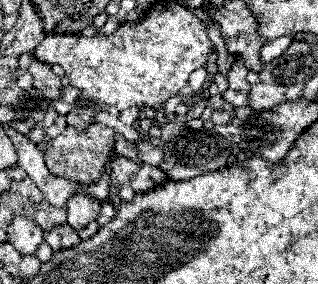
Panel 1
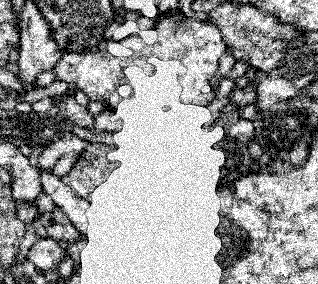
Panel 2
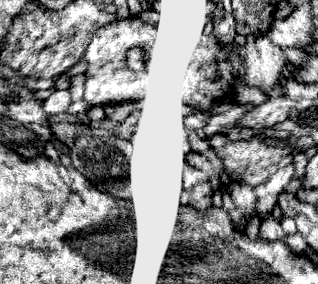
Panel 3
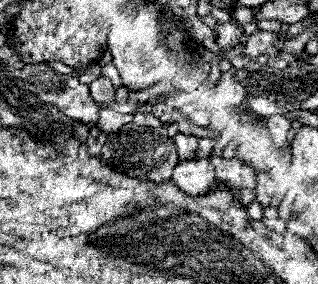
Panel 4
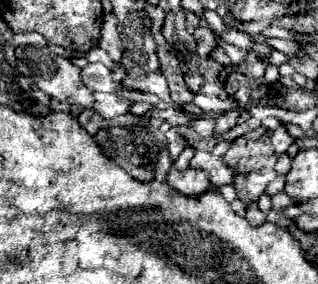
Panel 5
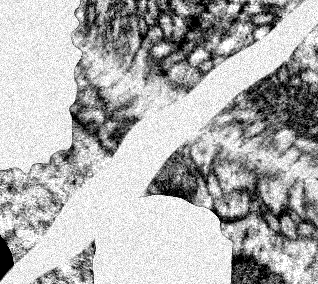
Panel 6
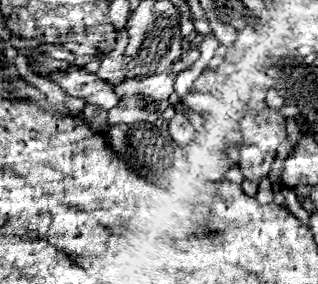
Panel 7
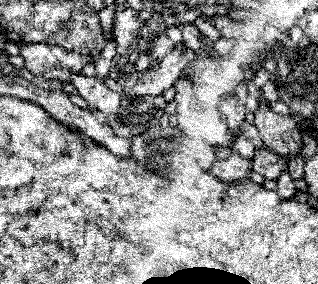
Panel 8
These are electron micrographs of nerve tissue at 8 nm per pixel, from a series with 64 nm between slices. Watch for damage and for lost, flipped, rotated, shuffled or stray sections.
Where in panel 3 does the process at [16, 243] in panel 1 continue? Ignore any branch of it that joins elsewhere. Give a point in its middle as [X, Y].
[317, 237]

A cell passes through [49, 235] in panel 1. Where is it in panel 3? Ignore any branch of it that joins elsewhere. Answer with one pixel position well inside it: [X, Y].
[272, 228]

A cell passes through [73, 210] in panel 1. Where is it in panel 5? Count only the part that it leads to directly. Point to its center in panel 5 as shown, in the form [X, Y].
[222, 176]

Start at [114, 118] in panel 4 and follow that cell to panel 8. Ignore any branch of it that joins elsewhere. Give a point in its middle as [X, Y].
[169, 70]

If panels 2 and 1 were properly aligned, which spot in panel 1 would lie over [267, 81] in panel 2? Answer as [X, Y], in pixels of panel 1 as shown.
[251, 84]

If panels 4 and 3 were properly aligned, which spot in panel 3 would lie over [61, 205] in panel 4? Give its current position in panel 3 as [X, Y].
[45, 202]

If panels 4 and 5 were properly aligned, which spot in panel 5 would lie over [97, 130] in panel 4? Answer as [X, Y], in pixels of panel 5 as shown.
[85, 114]

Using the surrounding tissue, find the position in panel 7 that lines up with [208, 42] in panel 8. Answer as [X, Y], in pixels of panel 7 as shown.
[214, 52]

